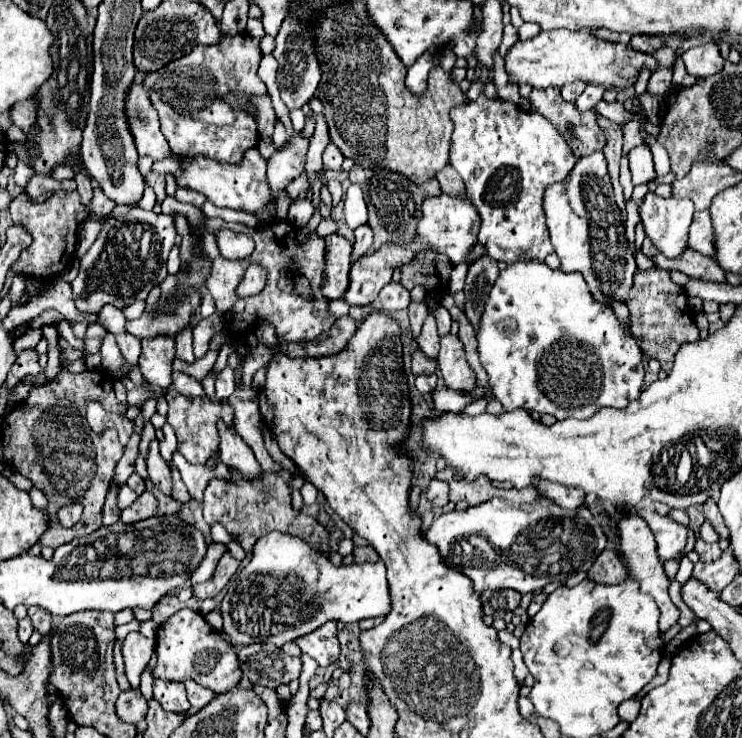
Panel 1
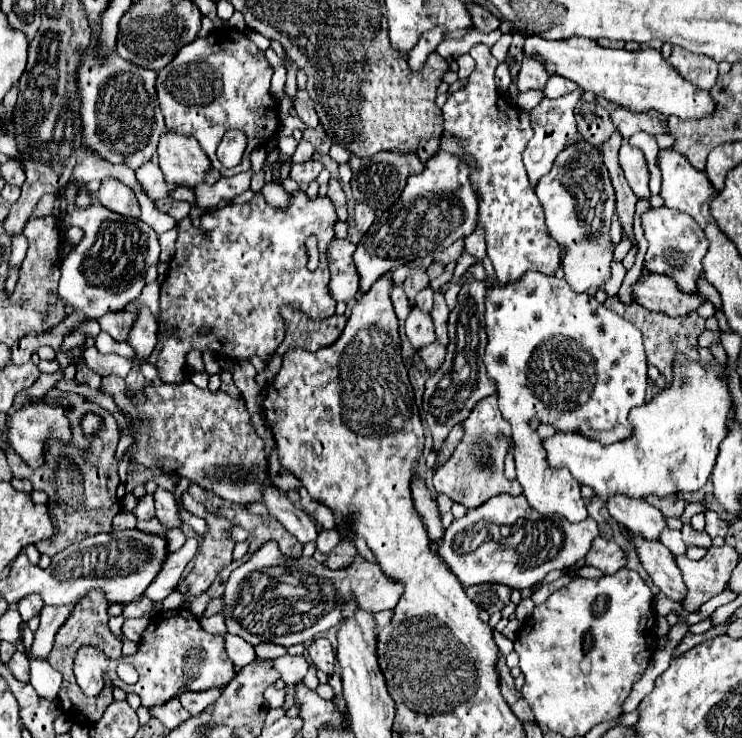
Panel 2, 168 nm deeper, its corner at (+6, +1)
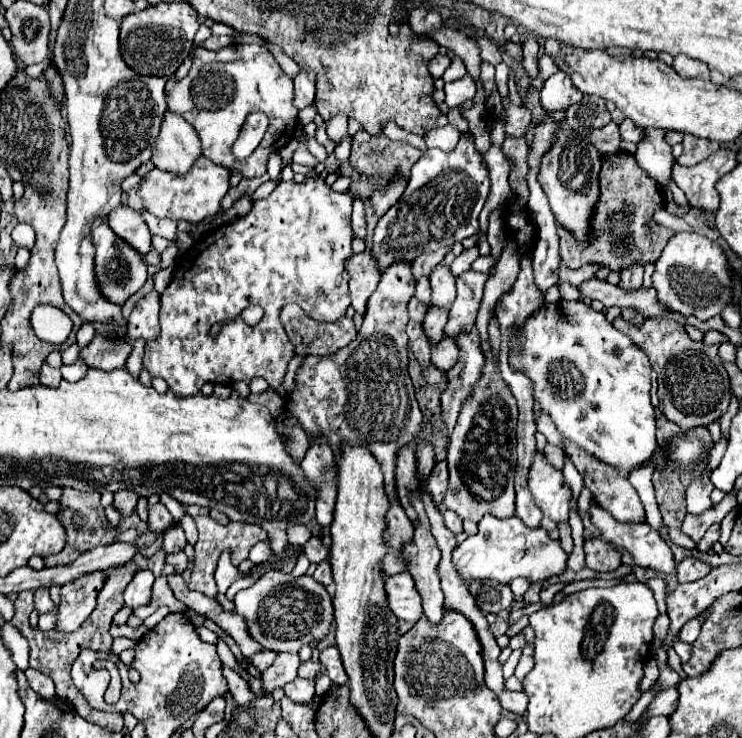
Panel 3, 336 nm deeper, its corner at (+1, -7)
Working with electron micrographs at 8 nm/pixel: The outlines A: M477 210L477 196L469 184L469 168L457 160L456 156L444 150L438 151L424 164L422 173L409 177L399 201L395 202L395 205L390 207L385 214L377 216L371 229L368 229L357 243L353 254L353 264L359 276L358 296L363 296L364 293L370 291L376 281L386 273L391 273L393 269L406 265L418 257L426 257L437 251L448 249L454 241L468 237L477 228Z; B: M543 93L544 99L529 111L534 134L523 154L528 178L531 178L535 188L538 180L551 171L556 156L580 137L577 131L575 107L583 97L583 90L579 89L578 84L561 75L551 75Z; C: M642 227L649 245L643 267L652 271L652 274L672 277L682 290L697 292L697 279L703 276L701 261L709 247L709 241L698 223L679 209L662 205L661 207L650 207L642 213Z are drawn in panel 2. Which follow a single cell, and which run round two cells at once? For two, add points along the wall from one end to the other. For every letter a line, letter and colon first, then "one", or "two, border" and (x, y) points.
A: one
B: two, border (578, 89), (576, 88), (555, 98), (545, 97)
C: one

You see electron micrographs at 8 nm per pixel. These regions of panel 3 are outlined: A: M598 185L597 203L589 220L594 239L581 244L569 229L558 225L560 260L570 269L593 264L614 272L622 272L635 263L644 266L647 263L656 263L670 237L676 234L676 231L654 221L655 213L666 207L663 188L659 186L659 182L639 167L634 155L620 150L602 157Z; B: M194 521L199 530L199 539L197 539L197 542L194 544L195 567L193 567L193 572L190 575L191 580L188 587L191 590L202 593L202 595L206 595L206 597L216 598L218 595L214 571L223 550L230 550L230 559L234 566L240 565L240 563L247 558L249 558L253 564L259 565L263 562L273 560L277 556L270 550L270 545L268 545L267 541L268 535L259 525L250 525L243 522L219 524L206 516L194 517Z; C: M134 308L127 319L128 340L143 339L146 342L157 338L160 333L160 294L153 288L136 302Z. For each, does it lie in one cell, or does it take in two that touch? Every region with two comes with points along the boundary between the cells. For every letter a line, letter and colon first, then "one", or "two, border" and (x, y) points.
A: one
B: two, border (266, 540), (257, 542), (248, 551), (248, 557)
C: one

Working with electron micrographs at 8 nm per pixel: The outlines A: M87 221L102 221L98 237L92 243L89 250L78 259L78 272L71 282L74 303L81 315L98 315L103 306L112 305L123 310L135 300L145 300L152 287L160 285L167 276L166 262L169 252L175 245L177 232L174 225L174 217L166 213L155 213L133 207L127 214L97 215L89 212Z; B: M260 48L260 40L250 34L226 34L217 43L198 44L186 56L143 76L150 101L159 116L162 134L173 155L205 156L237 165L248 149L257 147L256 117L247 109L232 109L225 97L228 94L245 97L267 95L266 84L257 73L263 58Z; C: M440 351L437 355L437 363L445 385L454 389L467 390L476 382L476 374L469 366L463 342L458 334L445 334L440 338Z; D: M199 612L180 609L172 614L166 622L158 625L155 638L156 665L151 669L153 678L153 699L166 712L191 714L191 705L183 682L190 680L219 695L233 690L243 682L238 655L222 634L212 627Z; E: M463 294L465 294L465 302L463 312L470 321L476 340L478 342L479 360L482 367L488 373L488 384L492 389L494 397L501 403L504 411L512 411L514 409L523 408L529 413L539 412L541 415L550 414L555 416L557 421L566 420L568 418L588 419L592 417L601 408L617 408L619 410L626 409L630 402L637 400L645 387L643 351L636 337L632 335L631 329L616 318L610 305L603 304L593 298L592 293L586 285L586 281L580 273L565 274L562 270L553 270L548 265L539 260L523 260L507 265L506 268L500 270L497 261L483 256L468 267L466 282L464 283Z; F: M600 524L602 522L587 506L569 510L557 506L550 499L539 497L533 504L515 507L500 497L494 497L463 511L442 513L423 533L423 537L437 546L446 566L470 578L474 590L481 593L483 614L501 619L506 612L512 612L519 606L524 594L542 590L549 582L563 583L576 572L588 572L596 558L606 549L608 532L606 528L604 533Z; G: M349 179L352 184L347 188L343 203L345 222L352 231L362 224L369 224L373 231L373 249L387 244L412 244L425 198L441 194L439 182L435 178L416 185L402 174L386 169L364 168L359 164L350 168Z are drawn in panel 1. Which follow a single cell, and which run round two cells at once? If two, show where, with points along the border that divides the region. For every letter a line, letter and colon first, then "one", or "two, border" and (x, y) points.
A: one
B: one
C: one
D: two, border (153, 679), (160, 678), (168, 681), (180, 681), (182, 683)
E: two, border (500, 270), (489, 289), (476, 333)
F: two, border (481, 593), (485, 589), (511, 588), (517, 590), (522, 595)
G: two, border (352, 183), (357, 183), (362, 190), (368, 210), (367, 223)

